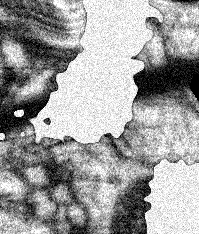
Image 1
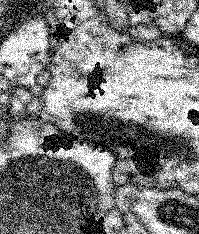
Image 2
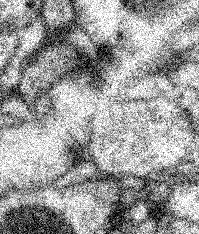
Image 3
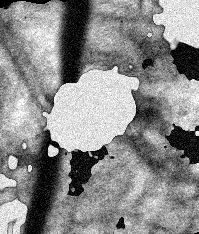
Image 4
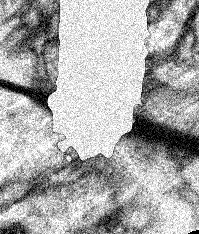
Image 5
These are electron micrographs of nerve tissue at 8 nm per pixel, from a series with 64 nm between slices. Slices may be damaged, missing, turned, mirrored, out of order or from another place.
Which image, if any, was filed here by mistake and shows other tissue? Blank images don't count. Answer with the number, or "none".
2

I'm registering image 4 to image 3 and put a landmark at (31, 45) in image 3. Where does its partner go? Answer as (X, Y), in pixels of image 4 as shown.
(137, 33)

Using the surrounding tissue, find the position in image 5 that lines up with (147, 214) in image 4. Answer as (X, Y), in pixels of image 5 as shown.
(198, 91)

